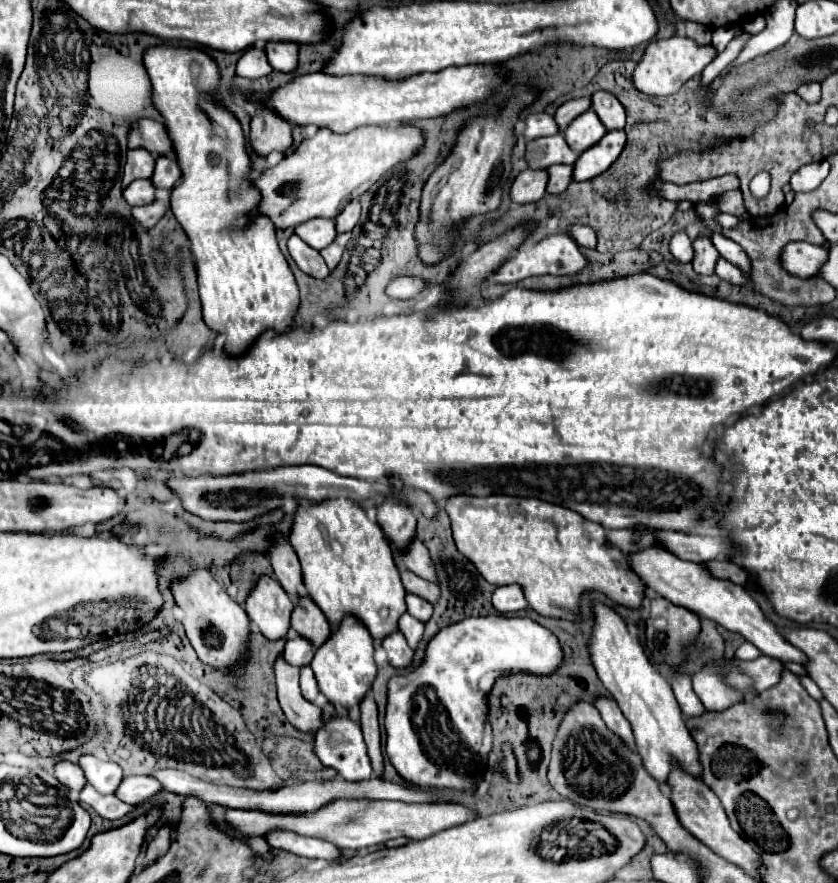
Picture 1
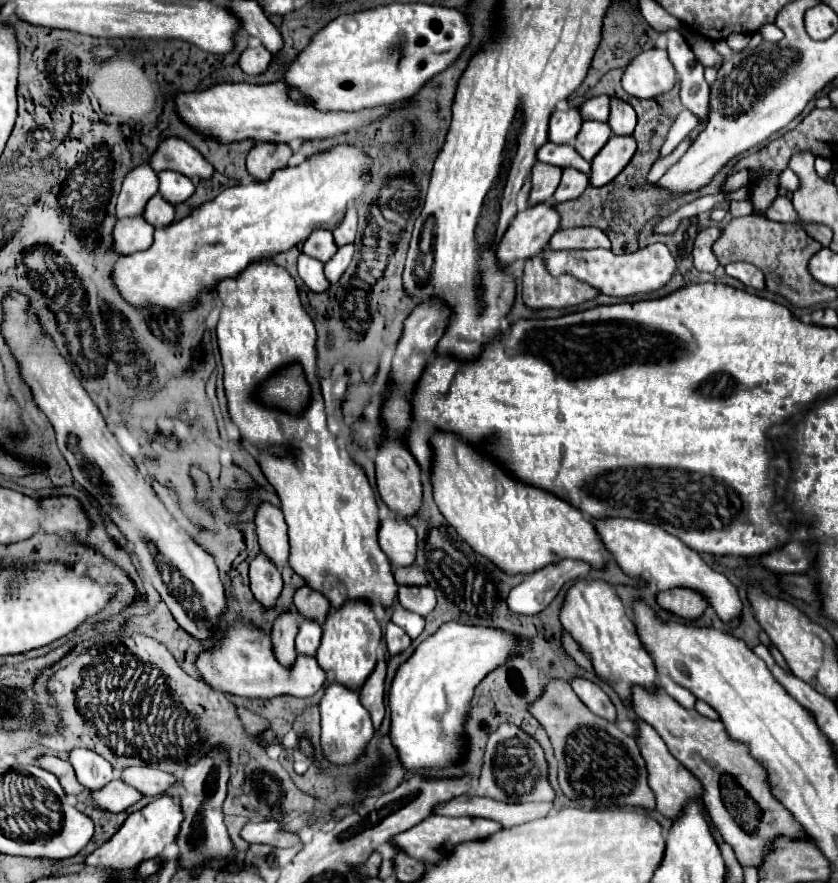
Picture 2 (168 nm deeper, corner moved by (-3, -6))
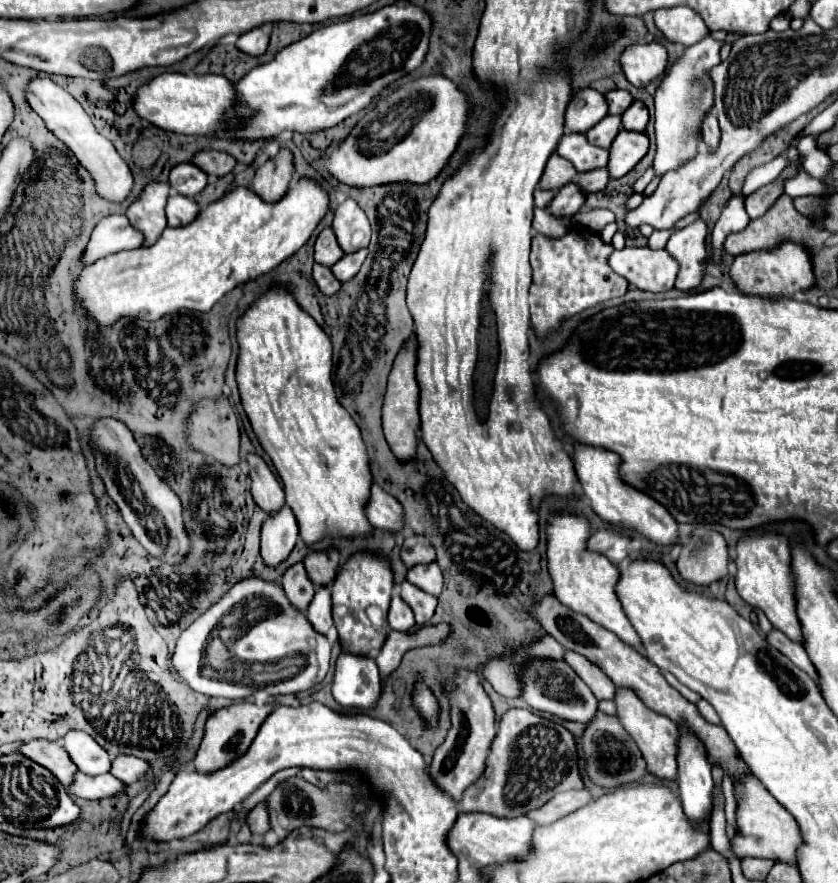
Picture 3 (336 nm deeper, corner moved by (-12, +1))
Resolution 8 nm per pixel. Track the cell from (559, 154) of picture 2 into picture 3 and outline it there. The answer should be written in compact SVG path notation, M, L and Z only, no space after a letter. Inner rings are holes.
M565 134L557 146L557 154L567 158L579 174L605 168L609 162L609 152L605 148L589 144L585 134Z

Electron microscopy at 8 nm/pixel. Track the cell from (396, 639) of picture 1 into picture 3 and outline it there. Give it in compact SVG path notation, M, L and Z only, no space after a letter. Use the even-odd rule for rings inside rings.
M395 592L395 596L391 598L391 608L389 608L389 624L393 630L399 632L409 632L415 626L415 618L413 612L409 610L409 606L405 606L405 602L401 602L401 596Z

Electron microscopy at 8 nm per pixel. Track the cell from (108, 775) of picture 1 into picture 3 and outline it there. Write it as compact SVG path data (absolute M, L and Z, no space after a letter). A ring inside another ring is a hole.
M69 730L63 738L65 750L71 758L71 762L85 774L105 774L111 768L109 754L95 742L93 736L85 734L83 730Z

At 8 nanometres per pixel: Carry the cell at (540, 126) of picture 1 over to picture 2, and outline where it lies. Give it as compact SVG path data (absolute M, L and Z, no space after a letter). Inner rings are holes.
M576 107L568 109L556 109L550 117L550 127L548 127L548 141L552 143L574 143L574 137L578 135L582 125L580 113Z

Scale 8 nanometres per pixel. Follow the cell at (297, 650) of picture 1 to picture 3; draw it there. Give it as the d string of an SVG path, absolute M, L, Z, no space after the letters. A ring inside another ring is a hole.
M317 586L315 596L307 608L309 622L319 634L327 634L329 628L333 626L331 618L331 588L329 586Z

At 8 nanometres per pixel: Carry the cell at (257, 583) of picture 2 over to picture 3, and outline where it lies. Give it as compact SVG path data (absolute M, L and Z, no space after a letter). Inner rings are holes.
M287 506L277 510L277 514L267 516L261 526L261 556L265 564L281 564L293 550L297 538L297 520Z

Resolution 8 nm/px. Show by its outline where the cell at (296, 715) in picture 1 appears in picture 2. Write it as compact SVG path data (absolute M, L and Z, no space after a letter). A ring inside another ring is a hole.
M296 611L284 613L274 621L274 627L272 627L272 649L280 665L284 665L286 669L290 669L292 661L296 661L298 657L294 651L294 637L298 633L296 619L298 619Z

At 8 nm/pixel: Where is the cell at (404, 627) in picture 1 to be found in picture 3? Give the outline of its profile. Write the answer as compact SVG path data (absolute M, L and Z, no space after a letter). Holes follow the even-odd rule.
M407 580L401 582L401 598L413 608L413 614L415 614L415 620L419 626L427 624L431 620L431 616L435 614L437 598L433 598L431 594L425 594L423 590L417 590L417 586L409 584Z

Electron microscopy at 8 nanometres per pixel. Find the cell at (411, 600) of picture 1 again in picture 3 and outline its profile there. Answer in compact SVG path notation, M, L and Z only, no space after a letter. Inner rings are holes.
M437 562L411 566L407 580L433 596L439 596L441 588L443 588L443 574L441 574L441 568L437 566Z

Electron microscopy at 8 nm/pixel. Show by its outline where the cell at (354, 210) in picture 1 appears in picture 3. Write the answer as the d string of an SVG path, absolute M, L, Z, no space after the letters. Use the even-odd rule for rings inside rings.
M347 198L343 204L337 206L331 228L345 254L369 246L369 238L371 238L369 220L365 212L359 208L359 204L351 198Z

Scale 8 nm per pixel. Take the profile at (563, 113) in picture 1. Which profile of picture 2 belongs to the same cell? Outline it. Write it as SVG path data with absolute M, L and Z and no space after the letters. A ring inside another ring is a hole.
M600 95L600 97L592 97L586 103L580 105L580 115L582 121L608 121L608 97Z

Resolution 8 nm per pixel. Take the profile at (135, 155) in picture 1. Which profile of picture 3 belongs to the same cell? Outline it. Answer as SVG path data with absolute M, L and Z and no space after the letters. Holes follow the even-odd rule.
M151 182L145 186L139 200L135 200L127 208L129 222L141 230L145 242L143 246L153 246L161 232L167 228L165 218L165 202L169 198L169 184L163 182Z

